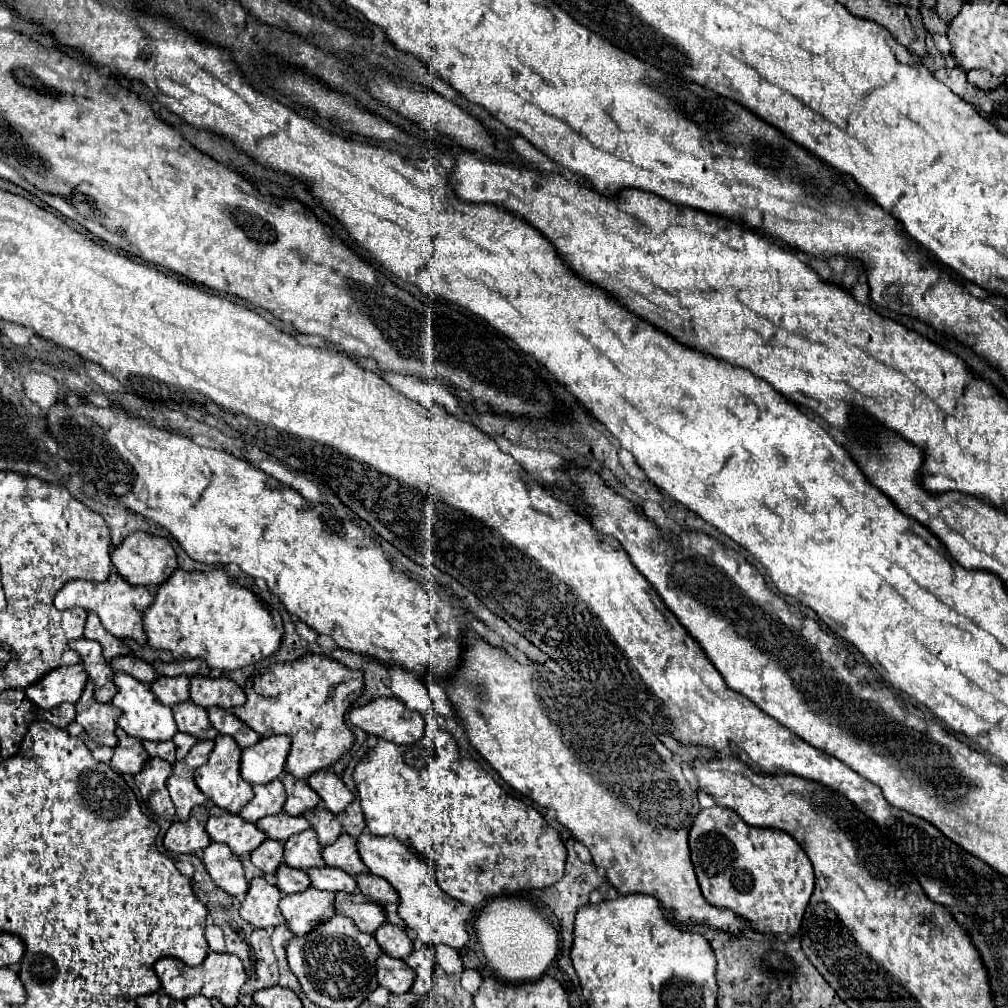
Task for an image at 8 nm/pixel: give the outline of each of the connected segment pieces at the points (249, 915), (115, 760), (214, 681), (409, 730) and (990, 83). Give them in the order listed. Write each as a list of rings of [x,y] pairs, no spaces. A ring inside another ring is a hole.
[[[253,878],[249,892],[241,902],[241,918],[257,928],[275,928],[285,924],[283,914],[279,912],[281,892],[277,886],[269,884],[265,878]]]
[[[117,728],[115,734],[117,734],[119,742],[117,742],[115,754],[111,758],[111,768],[119,774],[137,774],[137,772],[141,772],[143,764],[149,758],[149,754],[145,752],[141,740],[129,736],[121,728]]]
[[[193,676],[191,678],[191,700],[201,708],[235,708],[245,704],[245,692],[229,678],[205,678]]]
[[[375,698],[349,712],[349,720],[377,738],[395,744],[413,744],[425,734],[421,712],[413,712],[397,698]]]
[[[985,70],[967,72],[967,80],[971,84],[975,84],[977,88],[981,88],[981,90],[993,90],[993,88],[997,88],[1003,82],[1003,80],[997,80],[997,76],[993,76],[991,72],[985,72]]]

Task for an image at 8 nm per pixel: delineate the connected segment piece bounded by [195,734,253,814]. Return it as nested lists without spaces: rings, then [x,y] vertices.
[[[219,734],[215,738],[215,748],[209,756],[209,762],[205,766],[197,768],[197,772],[195,772],[195,782],[197,782],[199,790],[205,796],[209,796],[219,808],[225,808],[233,814],[237,814],[253,798],[251,784],[245,782],[239,774],[239,764],[241,764],[241,748],[237,746],[237,742],[231,736]]]

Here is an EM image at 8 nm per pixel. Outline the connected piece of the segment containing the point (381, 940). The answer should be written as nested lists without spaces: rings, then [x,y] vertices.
[[[385,922],[375,932],[375,940],[381,946],[381,950],[393,958],[403,960],[413,950],[413,940],[407,936],[407,932],[395,924]]]

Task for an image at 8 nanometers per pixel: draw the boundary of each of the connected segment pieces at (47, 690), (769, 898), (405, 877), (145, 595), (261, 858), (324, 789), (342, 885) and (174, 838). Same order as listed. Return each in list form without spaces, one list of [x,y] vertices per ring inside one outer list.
[[[81,662],[75,666],[55,668],[53,672],[37,680],[37,684],[25,688],[25,694],[33,704],[37,704],[43,710],[51,710],[63,702],[75,704],[81,698],[87,678],[89,676]]]
[[[713,806],[701,810],[693,820],[693,826],[689,830],[689,848],[701,892],[709,904],[733,910],[757,934],[771,934],[771,936],[797,934],[807,902],[813,894],[815,878],[811,860],[789,834],[775,828],[749,826],[733,810],[723,806]]]
[[[367,830],[359,834],[357,850],[365,866],[375,876],[385,878],[399,892],[399,916],[411,930],[415,930],[417,938],[423,944],[447,944],[453,946],[455,950],[461,950],[467,944],[469,932],[465,926],[471,918],[471,910],[439,888],[431,864],[419,858],[409,846],[401,844],[397,838],[375,836]]]
[[[111,570],[109,578],[105,582],[83,582],[73,580],[65,584],[57,596],[55,596],[55,608],[57,610],[69,610],[69,608],[83,608],[87,612],[95,612],[101,618],[101,624],[107,632],[111,632],[117,638],[131,638],[137,644],[147,644],[147,636],[143,632],[143,610],[153,602],[153,592],[149,588],[131,586],[125,578],[121,578],[115,570]]]
[[[267,838],[263,844],[257,846],[257,850],[251,852],[251,862],[261,868],[267,876],[275,874],[279,864],[283,862],[283,844],[277,840]]]
[[[319,770],[313,772],[313,776],[307,778],[307,784],[323,798],[325,808],[331,810],[333,814],[343,814],[343,810],[351,804],[353,794],[349,788],[343,784],[343,780],[333,774],[331,770]]]
[[[309,868],[307,870],[311,884],[319,890],[331,890],[331,892],[349,892],[353,894],[357,890],[357,882],[353,876],[349,876],[347,872],[339,870],[339,868]]]
[[[205,806],[193,808],[187,822],[171,824],[171,828],[165,834],[163,846],[175,854],[195,854],[197,850],[207,848],[211,844],[211,838],[205,832],[205,820],[207,808]]]

